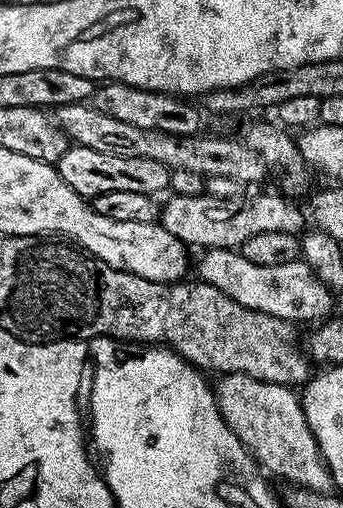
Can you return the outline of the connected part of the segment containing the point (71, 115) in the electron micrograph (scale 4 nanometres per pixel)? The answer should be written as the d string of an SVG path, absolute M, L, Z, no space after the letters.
M72 103L61 105L53 110L55 123L64 131L75 145L92 147L92 151L104 151L108 155L128 155L136 159L156 159L170 170L196 171L202 178L222 176L224 179L236 179L240 187L254 185L268 177L266 164L241 139L234 141L230 137L206 137L196 135L172 135L168 131L148 131L145 127L135 127L120 119L112 119L104 111L96 111L93 103Z

